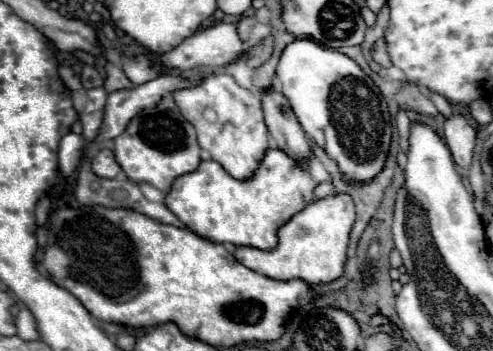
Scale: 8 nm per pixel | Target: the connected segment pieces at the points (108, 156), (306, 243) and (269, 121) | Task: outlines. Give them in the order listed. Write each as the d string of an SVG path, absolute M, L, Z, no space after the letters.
M102 149L98 155L94 155L92 159L92 171L98 177L104 179L114 179L120 173L120 165L114 159L114 153L110 149Z
M342 193L330 199L320 199L310 203L306 209L296 213L286 225L280 227L276 249L260 251L254 247L236 247L232 249L232 255L244 267L276 281L302 279L308 285L332 283L344 273L349 234L355 217L355 204L350 195Z
M270 89L262 95L262 109L264 109L264 121L266 127L274 139L274 145L284 151L288 157L296 159L296 163L310 161L312 147L308 139L304 137L304 131L296 119L296 115L290 109L288 99Z

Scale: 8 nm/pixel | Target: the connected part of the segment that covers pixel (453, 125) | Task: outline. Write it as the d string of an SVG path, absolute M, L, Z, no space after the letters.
M452 115L452 119L446 119L444 123L444 135L456 165L468 169L474 157L476 129L470 127L470 123L462 115Z

